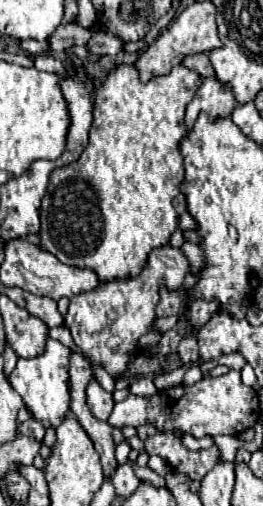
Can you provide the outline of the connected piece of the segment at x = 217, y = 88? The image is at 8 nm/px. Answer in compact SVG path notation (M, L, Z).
M216 77L204 79L192 103L186 107L186 119L184 119L186 129L192 131L192 125L200 115L200 111L204 111L210 119L224 119L230 117L234 107L236 99L228 87L222 87L222 83Z

